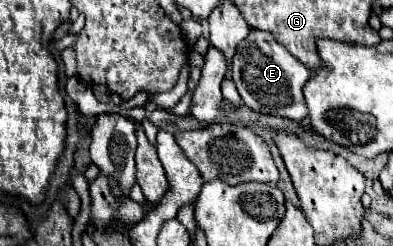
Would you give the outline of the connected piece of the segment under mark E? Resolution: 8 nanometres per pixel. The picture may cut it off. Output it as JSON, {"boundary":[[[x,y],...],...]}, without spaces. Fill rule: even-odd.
{"boundary":[[[251,29],[251,33],[239,45],[237,55],[233,57],[231,73],[237,91],[249,109],[265,115],[289,117],[295,121],[301,121],[309,115],[303,99],[303,85],[309,81],[311,71],[299,59],[295,59],[283,45],[279,45],[271,33]]]}

